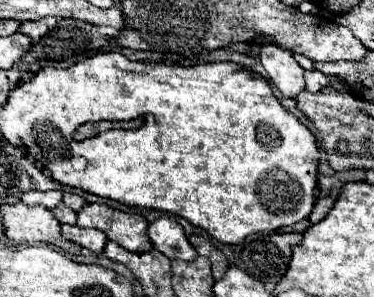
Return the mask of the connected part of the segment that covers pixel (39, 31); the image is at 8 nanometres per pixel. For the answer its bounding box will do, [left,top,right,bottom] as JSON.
[20,20,50,40]

